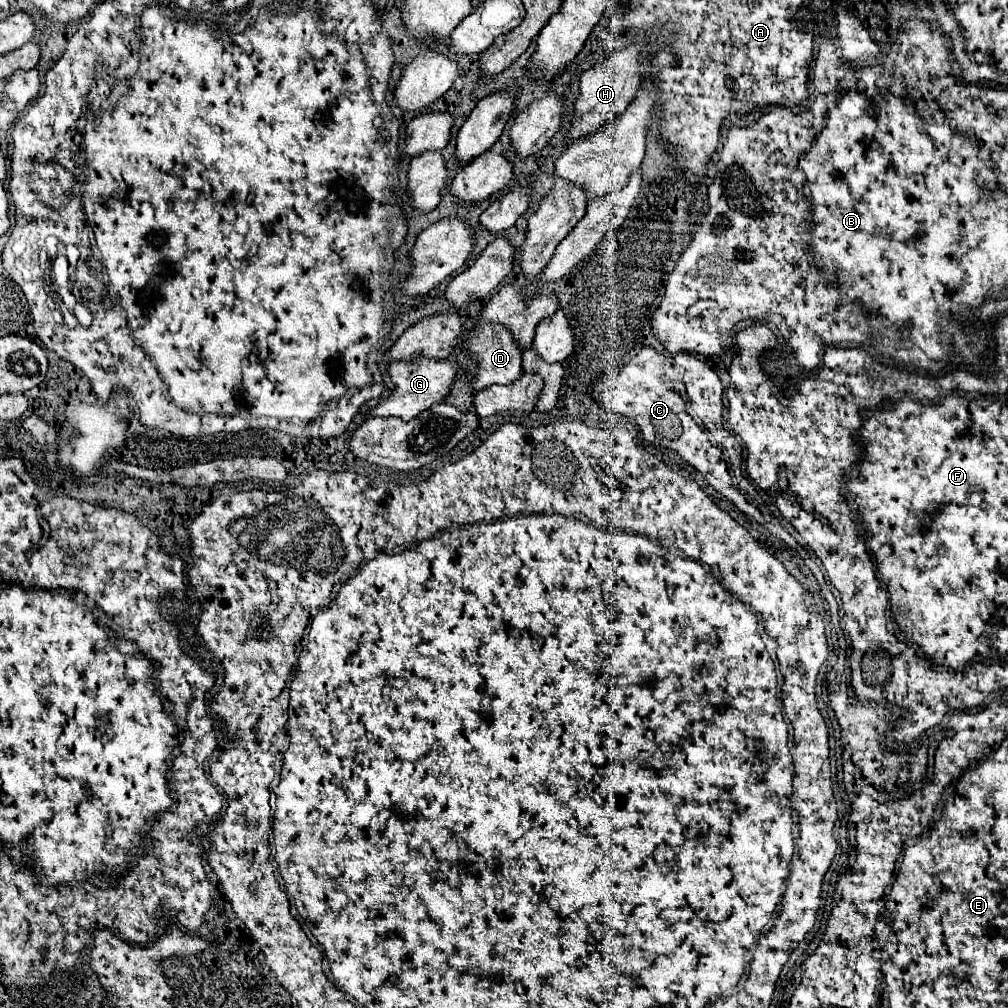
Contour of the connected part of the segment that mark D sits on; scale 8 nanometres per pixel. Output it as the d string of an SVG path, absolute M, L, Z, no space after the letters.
M481 322L467 336L465 342L467 342L467 348L473 354L477 354L477 362L479 362L479 372L477 372L477 376L473 380L475 390L487 388L491 384L511 384L511 382L521 378L521 374L523 374L523 366L521 366L523 348L519 346L515 336L505 326L501 326L497 322Z

